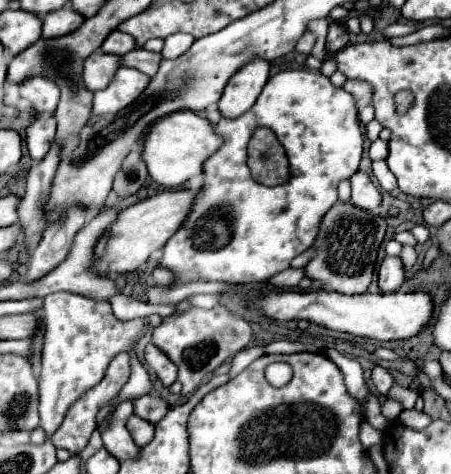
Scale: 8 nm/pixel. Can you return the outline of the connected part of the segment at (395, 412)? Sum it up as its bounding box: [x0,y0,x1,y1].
[381,399,403,420]

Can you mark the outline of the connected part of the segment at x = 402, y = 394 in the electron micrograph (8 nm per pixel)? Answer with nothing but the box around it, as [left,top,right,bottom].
[387,385,419,409]

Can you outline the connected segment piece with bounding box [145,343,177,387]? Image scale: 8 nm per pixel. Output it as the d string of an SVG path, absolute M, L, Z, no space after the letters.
M153 343L145 347L145 361L157 373L159 381L165 387L169 387L177 379L177 365L163 351L159 351L159 347L155 347Z

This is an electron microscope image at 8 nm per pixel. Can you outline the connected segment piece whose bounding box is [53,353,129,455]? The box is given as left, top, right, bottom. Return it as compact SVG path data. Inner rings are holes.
M121 353L121 355L117 355L117 357L109 363L103 381L97 383L95 387L91 387L89 391L85 391L85 395L81 395L81 399L77 399L77 401L69 407L69 411L67 411L67 415L65 415L65 419L63 419L63 423L61 423L61 427L53 433L53 445L55 445L57 449L67 449L67 451L71 451L71 453L75 453L75 455L77 455L79 451L83 451L85 445L87 445L87 441L89 441L89 437L91 437L91 433L93 433L93 429L97 427L97 413L101 411L101 407L105 407L107 403L111 403L111 401L117 397L117 393L119 393L121 387L127 383L127 379L129 379L129 355L127 355L127 353Z

